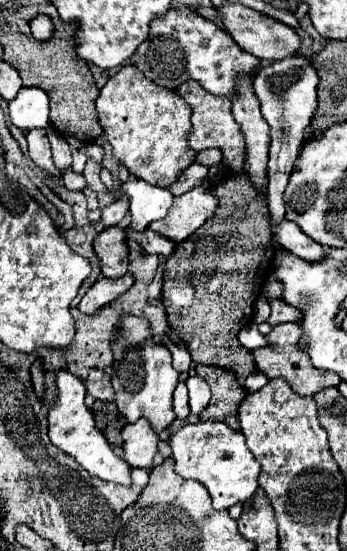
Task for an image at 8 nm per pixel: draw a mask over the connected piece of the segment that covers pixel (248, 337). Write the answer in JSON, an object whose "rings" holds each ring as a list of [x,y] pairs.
{"rings":[[[250,324],[250,326],[246,326],[244,330],[240,330],[238,340],[240,340],[240,344],[242,344],[244,348],[248,348],[248,350],[254,350],[254,348],[260,348],[260,346],[266,344],[266,338],[258,332],[258,326],[256,326],[256,324]]]}

